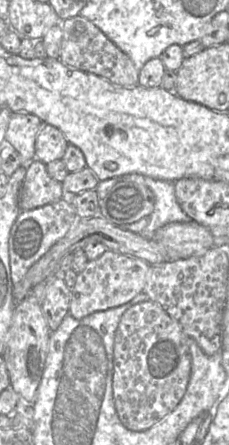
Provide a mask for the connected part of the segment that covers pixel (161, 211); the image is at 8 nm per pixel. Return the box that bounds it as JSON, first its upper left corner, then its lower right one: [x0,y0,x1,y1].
[141,177,192,238]

